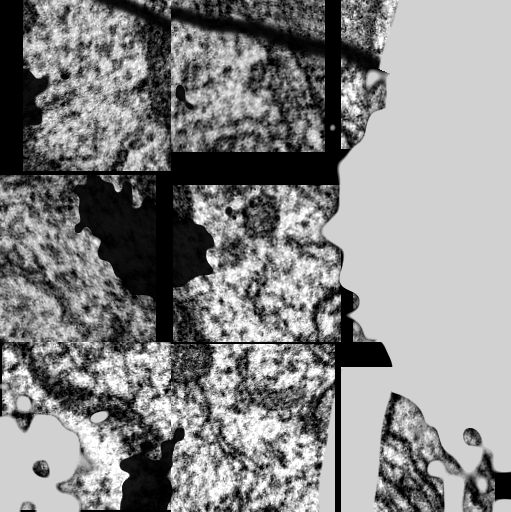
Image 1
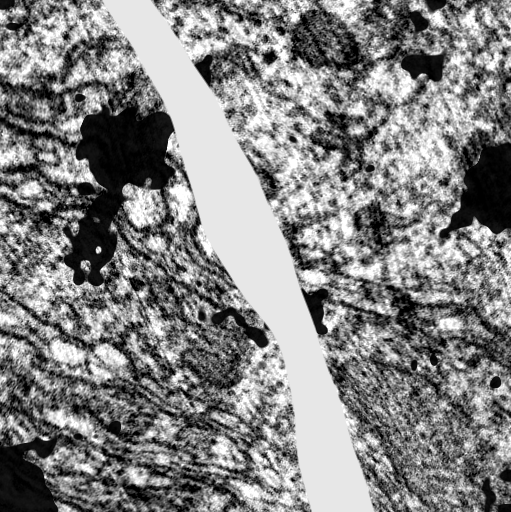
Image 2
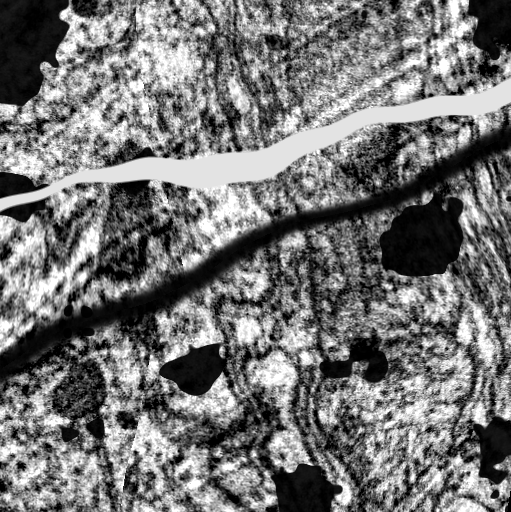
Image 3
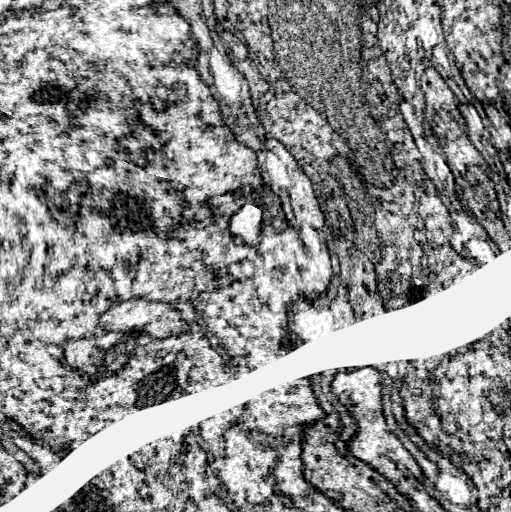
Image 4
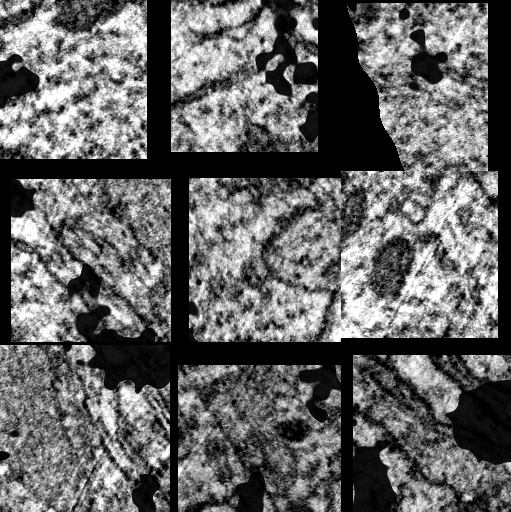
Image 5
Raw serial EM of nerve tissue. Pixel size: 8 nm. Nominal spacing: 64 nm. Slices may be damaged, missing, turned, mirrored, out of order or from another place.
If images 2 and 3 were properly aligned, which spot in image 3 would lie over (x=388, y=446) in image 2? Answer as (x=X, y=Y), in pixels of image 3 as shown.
(x=378, y=75)

